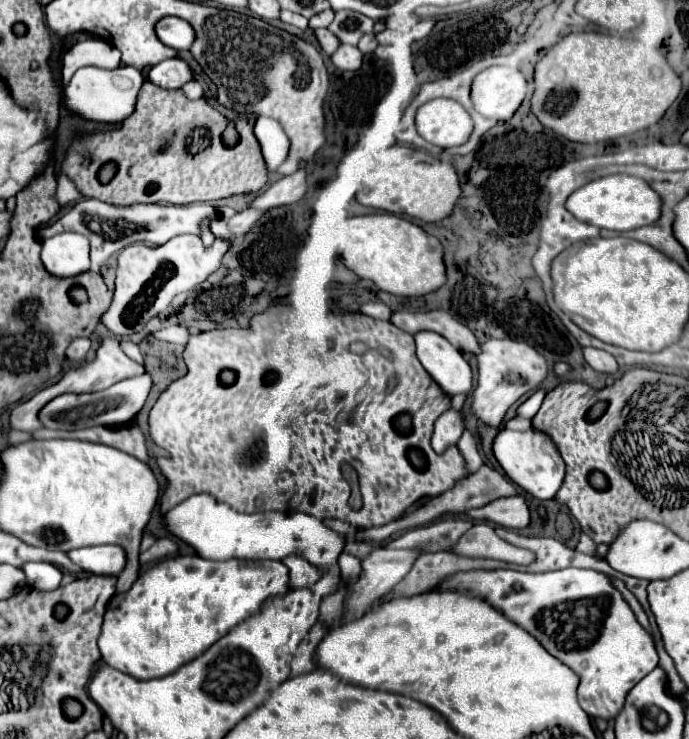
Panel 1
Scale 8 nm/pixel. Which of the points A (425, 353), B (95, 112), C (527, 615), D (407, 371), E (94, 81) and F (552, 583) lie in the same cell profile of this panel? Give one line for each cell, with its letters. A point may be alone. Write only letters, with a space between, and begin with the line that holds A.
A
B E
C F
D

